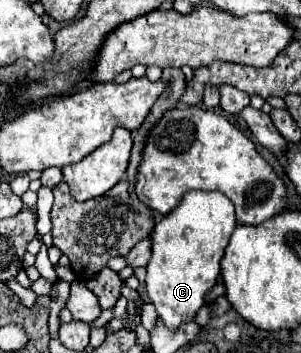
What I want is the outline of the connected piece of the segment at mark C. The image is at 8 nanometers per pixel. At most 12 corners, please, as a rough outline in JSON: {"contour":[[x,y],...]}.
{"contour":[[191,190],[153,232],[145,290],[169,330],[221,276],[233,202]]}

